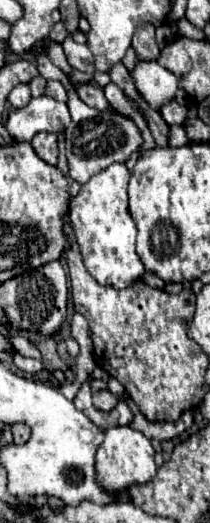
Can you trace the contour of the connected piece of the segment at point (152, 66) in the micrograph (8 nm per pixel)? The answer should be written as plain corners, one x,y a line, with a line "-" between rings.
138,60
130,74
138,92
154,110
158,110
164,102
172,100
178,90
178,78
162,68
156,60

